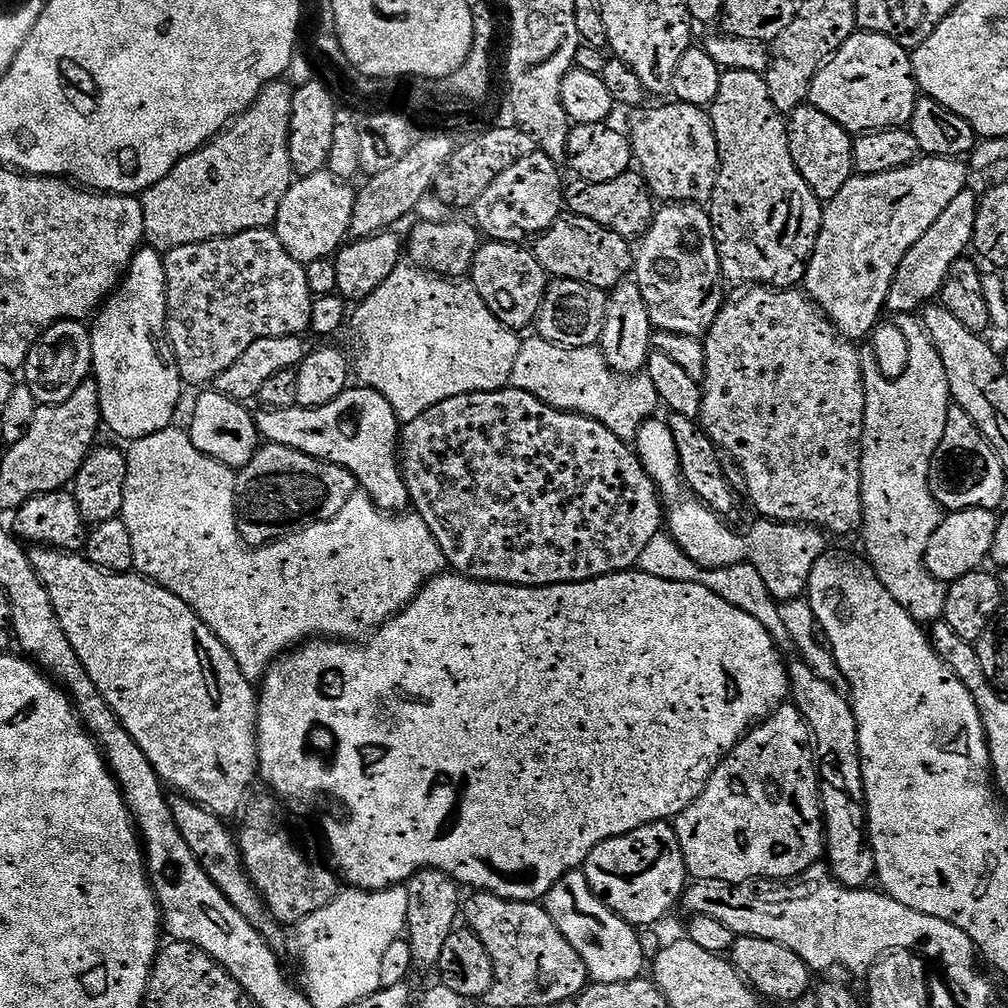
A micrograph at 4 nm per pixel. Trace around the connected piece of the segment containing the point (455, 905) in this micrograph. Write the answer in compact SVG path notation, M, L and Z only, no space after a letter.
M420 869L405 883L408 892L406 939L411 946L412 970L431 972L437 967L444 942L456 928L460 916L459 885L436 869Z

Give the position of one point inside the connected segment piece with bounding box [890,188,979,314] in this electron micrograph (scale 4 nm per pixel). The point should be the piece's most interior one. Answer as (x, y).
(949, 239)

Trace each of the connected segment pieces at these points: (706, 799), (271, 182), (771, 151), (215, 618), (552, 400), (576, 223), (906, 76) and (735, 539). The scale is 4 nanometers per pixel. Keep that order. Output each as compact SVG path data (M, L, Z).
M785 702L776 709L767 719L759 721L745 735L743 740L736 743L735 748L721 760L718 767L712 771L712 776L699 796L684 808L674 820L674 827L679 836L679 844L682 846L684 863L689 875L697 881L717 881L725 884L745 884L753 880L780 880L782 878L795 879L803 875L813 865L819 863L826 850L826 837L824 834L823 809L820 806L820 781L818 779L818 764L814 759L814 741L808 730L808 723L804 715L796 709L796 705Z
M279 79L266 85L256 95L251 108L241 112L197 152L171 165L166 178L143 193L144 240L157 252L167 254L171 248L178 246L214 240L218 236L233 236L251 228L272 228L275 225L278 206L294 182L294 169L288 153L288 126L294 88L284 83L283 79Z
M746 70L725 71L720 77L718 94L710 106L710 119L719 160L710 215L720 255L721 277L743 286L775 286L781 289L803 285L807 262L822 226L824 208L810 186L806 186L790 158L788 126L774 102L770 102L768 84L763 75Z
M169 426L160 432L135 441L129 448L132 449L127 449L126 452L128 469L126 470L126 486L120 516L130 534L135 571L139 575L147 576L154 583L161 584L163 588L170 590L178 598L182 598L186 606L193 608L196 611L196 617L230 650L234 662L238 662L238 670L242 670L242 674L250 681L262 680L264 673L268 671L268 667L272 665L277 656L313 638L331 638L352 642L357 638L367 637L373 630L384 625L387 620L391 620L395 613L402 612L433 576L441 575L443 568L440 567L445 567L446 561L442 550L430 526L426 526L421 516L382 512L369 496L363 494L355 494L350 497L332 520L319 520L316 524L301 527L283 538L277 538L259 546L249 546L240 535L236 518L236 472L227 468L222 462L202 454L202 450L194 446L192 437L187 431L179 432L176 426Z
M539 338L525 339L518 350L518 356L512 370L511 387L521 388L545 400L554 408L563 408L570 412L583 413L584 396L592 396L596 408L600 412L632 412L636 408L636 400L628 388L620 388L617 377L614 375L599 347L564 348L561 344L552 344L548 340Z
M562 214L544 232L535 237L534 251L549 277L577 280L591 288L611 290L634 268L634 248L625 237L590 218Z
M857 30L820 68L810 87L811 107L822 110L849 134L899 128L912 119L918 99L909 49L882 33Z
M663 419L648 420L637 430L634 451L666 509L667 534L697 566L717 570L748 563L756 568L775 601L795 600L805 593L810 571L828 548L827 537L821 529L760 518L744 536L731 532L721 517L686 491L680 471L678 446L674 446L674 434L670 434Z

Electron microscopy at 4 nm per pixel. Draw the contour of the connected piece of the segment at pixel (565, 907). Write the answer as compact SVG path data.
M576 870L568 871L568 873L564 876L561 876L559 882L557 884L555 884L555 886L553 886L553 888L550 889L550 891L548 892L548 895L546 897L546 907L547 907L548 911L553 913L553 914L559 913L558 911L560 911L560 912L570 911L571 908L572 908L572 904L571 904L570 901L568 901L568 899L571 898L572 892L582 892L582 894L584 896L574 897L573 900L572 900L572 904L573 904L574 907L577 908L578 911L585 912L586 915L592 916L592 920L593 920L592 929L590 929L589 932L588 932L588 944L581 943L579 945L580 956L582 957L582 959L584 959L584 964L588 968L589 977L591 977L591 979L593 981L595 981L595 983L597 983L597 984L621 984L622 982L626 982L627 980L641 979L642 973L640 973L640 971L642 971L643 968L644 968L644 944L643 944L642 941L640 941L639 934L636 933L636 932L639 932L639 931L637 931L637 929L635 927L633 927L633 925L627 924L626 921L623 920L623 918L621 916L616 916L615 914L613 914L613 912L611 910L609 910L607 908L607 906L605 906L604 903L602 903L602 901L600 901L600 899L598 899L598 897L596 897L594 895L591 895L591 894L584 894L584 893L588 892L588 880L579 871L576 871Z

